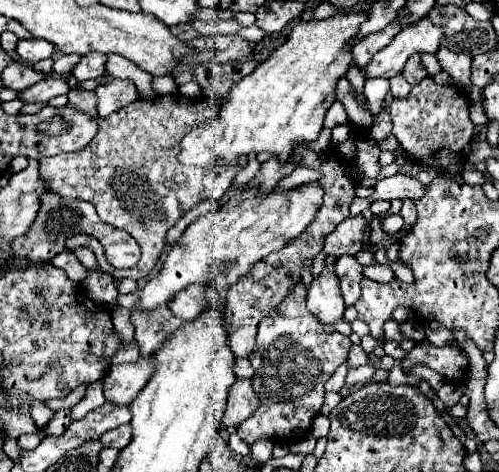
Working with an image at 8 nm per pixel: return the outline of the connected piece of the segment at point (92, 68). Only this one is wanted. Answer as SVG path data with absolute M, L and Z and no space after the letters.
M90 52L76 64L76 68L72 70L72 76L80 82L82 80L96 80L96 78L104 76L104 72L106 72L104 64L106 64L106 54Z

